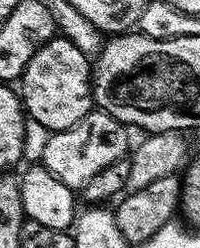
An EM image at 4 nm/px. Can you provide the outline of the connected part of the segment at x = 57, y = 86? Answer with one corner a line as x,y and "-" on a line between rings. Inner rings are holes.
55,38
36,50
20,77
20,99
29,119
40,122
47,133
68,130
95,107
92,60
70,40

